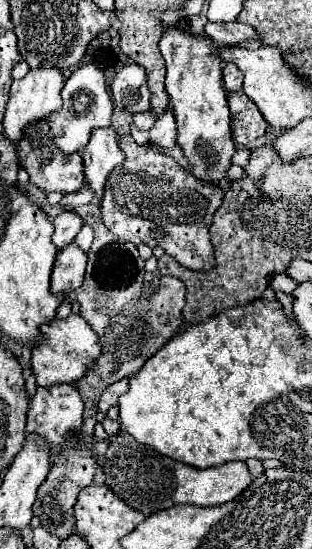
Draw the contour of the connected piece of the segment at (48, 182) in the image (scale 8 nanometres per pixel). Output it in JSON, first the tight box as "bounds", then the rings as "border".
{"bounds":[18,121,84,195],"border":[[[48,121],[30,125],[26,129],[24,139],[18,145],[18,155],[22,161],[22,167],[28,171],[30,175],[30,183],[34,183],[36,187],[40,187],[44,193],[52,193],[52,191],[60,191],[64,195],[68,193],[76,193],[82,189],[84,185],[84,167],[82,167],[82,157],[78,153],[64,157],[58,147],[54,145],[50,133],[48,133]]]}

